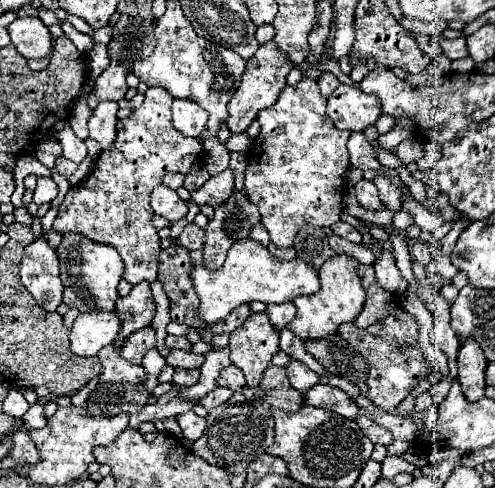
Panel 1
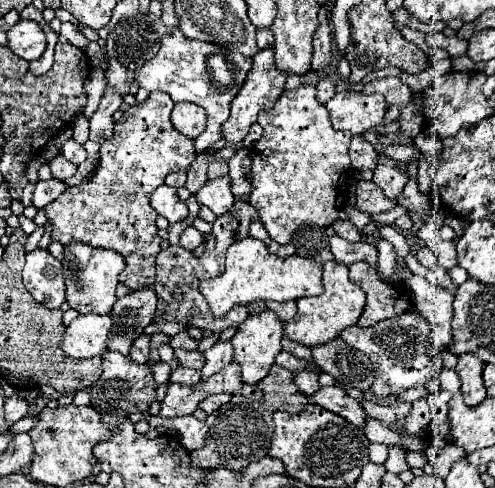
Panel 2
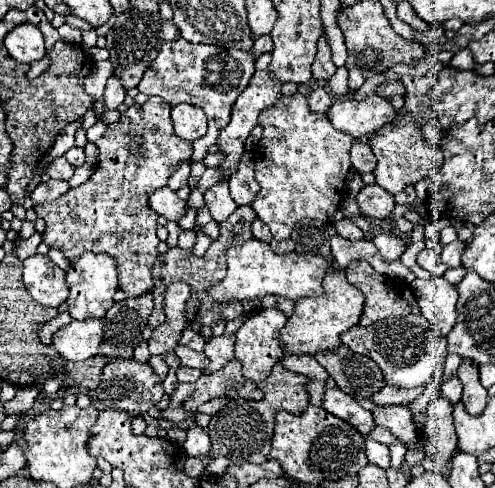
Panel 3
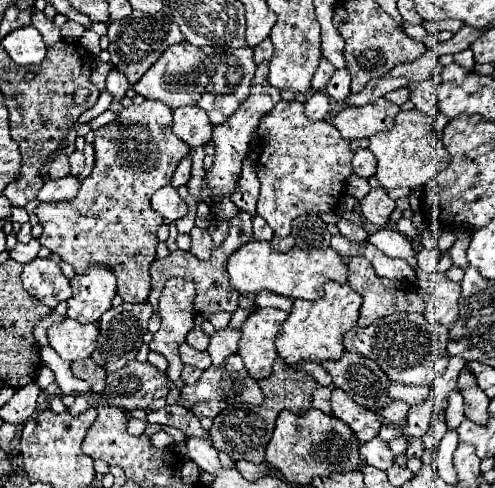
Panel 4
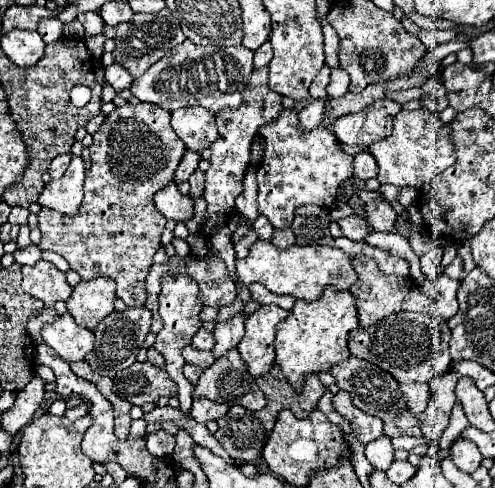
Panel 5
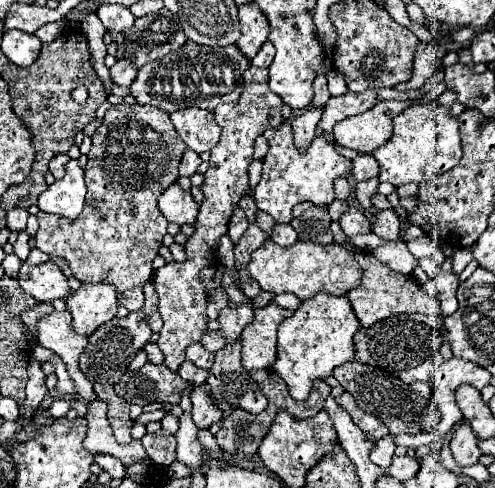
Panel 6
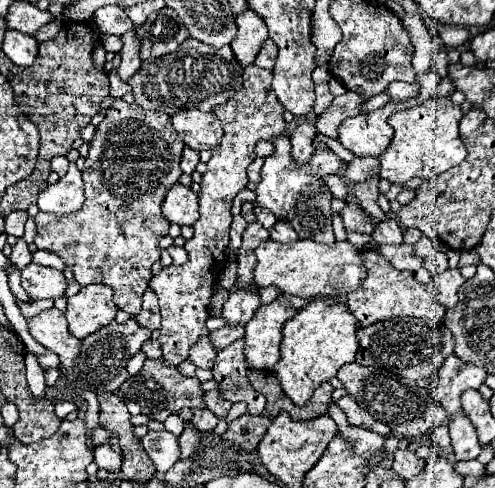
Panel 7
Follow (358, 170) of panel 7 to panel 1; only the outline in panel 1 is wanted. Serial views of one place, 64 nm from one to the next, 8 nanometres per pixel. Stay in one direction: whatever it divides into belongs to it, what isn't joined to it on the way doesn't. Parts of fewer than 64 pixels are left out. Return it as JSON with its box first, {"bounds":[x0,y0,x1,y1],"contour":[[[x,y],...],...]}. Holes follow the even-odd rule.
{"bounds":[348,132,380,170],"contour":[[[352,132],[350,140],[348,140],[348,152],[350,152],[350,164],[360,168],[360,170],[378,170],[380,162],[376,158],[374,148],[370,146],[370,142],[366,140],[364,132]]]}

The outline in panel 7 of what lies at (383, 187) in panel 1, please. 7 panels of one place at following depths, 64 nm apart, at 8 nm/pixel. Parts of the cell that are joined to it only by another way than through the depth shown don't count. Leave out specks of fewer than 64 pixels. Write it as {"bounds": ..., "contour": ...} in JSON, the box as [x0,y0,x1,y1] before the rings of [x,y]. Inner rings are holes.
{"bounds":[380,96,466,184],"contour":[[[434,96],[424,104],[402,110],[390,116],[388,124],[394,128],[394,138],[386,152],[380,154],[380,178],[390,180],[392,184],[404,184],[410,178],[430,180],[446,170],[458,166],[466,158],[466,148],[458,134],[458,122],[462,112],[448,98]]]}

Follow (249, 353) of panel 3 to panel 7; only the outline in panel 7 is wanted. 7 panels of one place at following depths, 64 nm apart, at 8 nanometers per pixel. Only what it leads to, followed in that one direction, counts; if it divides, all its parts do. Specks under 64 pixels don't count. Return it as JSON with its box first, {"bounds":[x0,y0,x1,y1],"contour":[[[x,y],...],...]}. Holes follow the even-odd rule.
{"bounds":[244,294,296,370],"contour":[[[282,294],[272,304],[260,306],[254,312],[254,318],[246,324],[244,334],[244,356],[248,368],[270,370],[280,360],[282,326],[294,314],[296,310]]]}

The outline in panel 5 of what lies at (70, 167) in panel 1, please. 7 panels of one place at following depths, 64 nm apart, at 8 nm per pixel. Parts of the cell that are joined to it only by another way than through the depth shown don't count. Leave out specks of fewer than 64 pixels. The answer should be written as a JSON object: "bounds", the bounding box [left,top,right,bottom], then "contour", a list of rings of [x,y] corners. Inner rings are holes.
{"bounds":[48,154,72,178],"contour":[[[60,154],[60,156],[56,156],[52,160],[50,168],[48,168],[48,174],[52,178],[62,178],[64,172],[66,172],[66,168],[68,168],[68,164],[70,164],[70,158],[72,158],[72,154]]]}

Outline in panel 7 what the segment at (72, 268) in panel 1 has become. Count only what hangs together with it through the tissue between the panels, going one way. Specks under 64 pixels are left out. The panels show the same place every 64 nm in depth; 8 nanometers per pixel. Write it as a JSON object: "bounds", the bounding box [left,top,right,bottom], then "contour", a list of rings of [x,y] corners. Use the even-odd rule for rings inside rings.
{"bounds":[68,284,118,340],"contour":[[[106,284],[84,286],[78,294],[68,298],[68,330],[82,340],[98,328],[110,324],[116,316],[116,310],[118,308],[112,302],[112,288]]]}

